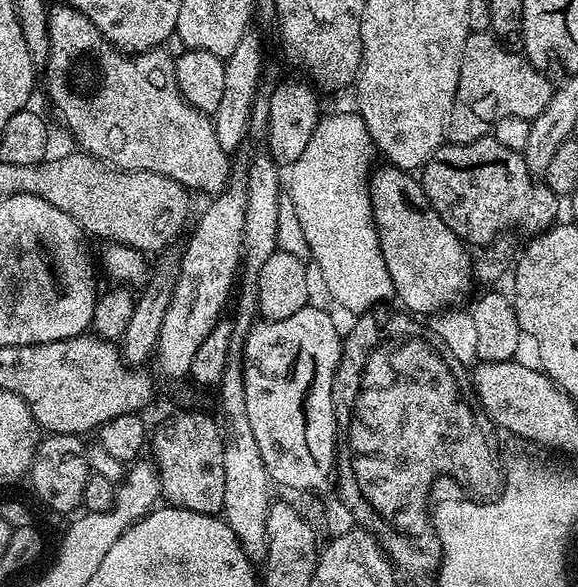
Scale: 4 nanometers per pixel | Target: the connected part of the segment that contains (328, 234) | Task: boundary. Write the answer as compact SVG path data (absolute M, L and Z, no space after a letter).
M355 111L340 112L337 116L325 115L316 124L314 134L310 134L310 142L306 145L306 150L302 150L298 162L294 162L286 172L286 194L294 202L294 211L298 214L298 222L302 222L302 230L306 234L306 242L312 251L311 259L316 260L316 264L320 267L320 276L324 279L324 284L328 287L328 292L345 308L353 314L365 313L375 309L375 304L380 304L383 300L392 300L394 293L392 291L392 279L390 278L390 270L386 270L386 258L382 256L382 246L380 239L376 233L376 223L374 222L374 214L372 213L372 193L370 191L370 173L373 171L374 163L372 159L377 159L378 149L372 143L372 135L370 130L366 130L366 122Z

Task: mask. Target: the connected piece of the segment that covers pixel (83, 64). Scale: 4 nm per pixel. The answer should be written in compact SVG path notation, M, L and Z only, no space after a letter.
M60 2L57 8L55 5L49 11L48 37L50 46L42 76L48 79L48 96L61 122L76 139L77 149L114 168L162 174L193 193L219 194L224 191L230 179L229 153L218 146L218 138L212 129L212 116L198 111L182 98L174 74L176 62L173 53L164 52L168 50L159 47L149 52L125 54L101 34L90 18L71 8L67 2Z

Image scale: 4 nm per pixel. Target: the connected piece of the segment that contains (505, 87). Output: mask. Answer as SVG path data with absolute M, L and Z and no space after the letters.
M491 31L469 32L460 59L456 97L448 115L447 143L469 144L480 140L502 118L513 116L532 121L551 100L554 91L551 82L545 73L536 71L527 56L502 47Z

